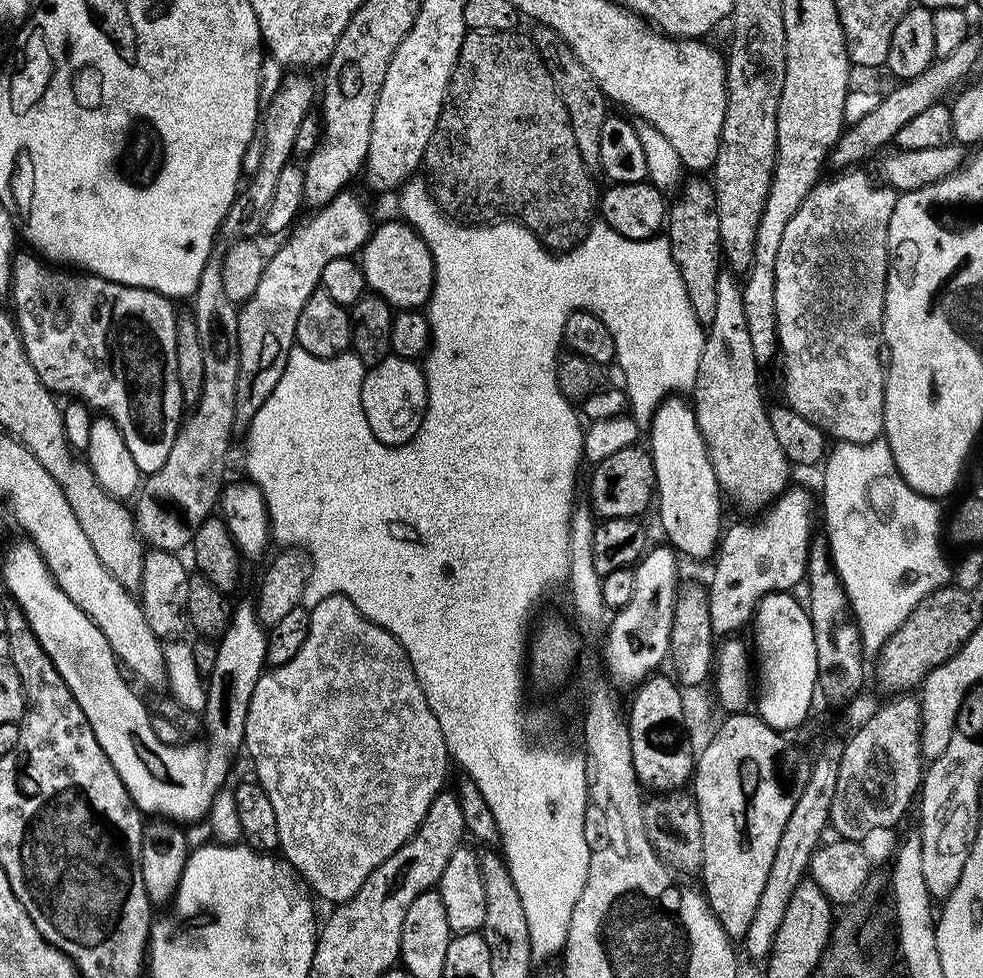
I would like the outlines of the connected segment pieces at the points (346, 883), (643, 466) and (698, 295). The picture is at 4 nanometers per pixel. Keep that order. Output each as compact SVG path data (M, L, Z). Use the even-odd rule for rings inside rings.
M348 596L322 598L322 602L311 605L310 611L310 634L306 642L302 642L302 650L298 650L298 654L294 654L294 658L290 658L286 666L265 671L254 686L250 710L246 714L242 748L245 753L248 751L248 756L252 759L252 768L256 771L255 783L266 790L270 806L274 806L274 818L278 818L279 851L283 859L296 869L299 879L317 897L320 895L322 899L332 900L331 903L337 905L354 898L362 882L366 882L366 878L370 878L370 874L374 874L374 870L378 870L378 866L382 866L382 862L386 862L386 858L397 852L422 826L430 804L445 787L444 775L448 772L450 757L442 738L442 726L438 726L438 718L434 718L434 710L430 710L430 702L426 702L426 694L422 694L422 686L414 674L414 666L398 638L365 618Z
M633 446L610 454L601 464L591 470L592 481L588 484L590 507L597 517L610 518L643 517L643 512L653 507L656 495L656 475L652 453L647 447Z
M692 178L688 185L683 185L684 193L676 205L671 205L666 216L666 239L674 262L678 266L678 274L682 274L682 286L686 286L686 298L690 298L690 306L694 306L694 318L705 326L714 322L717 310L718 274L722 270L722 249L720 246L720 223L718 222L718 206L716 205L716 190L704 178Z

